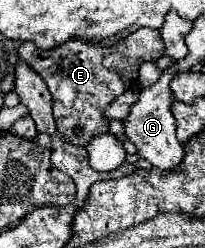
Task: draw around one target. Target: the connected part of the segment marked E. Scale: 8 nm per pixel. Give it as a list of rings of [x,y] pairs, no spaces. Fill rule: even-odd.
[[[145,29],[135,31],[115,47],[83,43],[81,39],[71,39],[63,43],[63,47],[55,47],[55,51],[39,51],[33,43],[19,45],[19,61],[27,63],[47,83],[53,95],[53,117],[57,131],[67,143],[87,147],[93,137],[107,133],[109,121],[103,119],[105,107],[135,83],[141,63],[145,63],[147,59],[157,61],[159,57],[163,57],[151,55],[151,51],[145,55],[141,47],[143,31]],[[73,127],[81,127],[81,135],[75,135]]]

